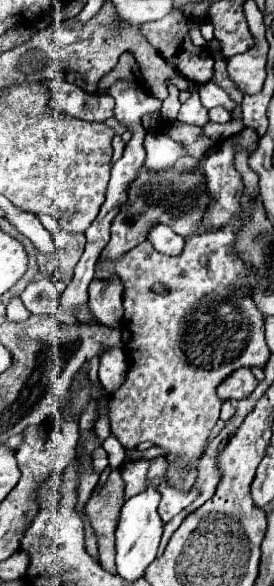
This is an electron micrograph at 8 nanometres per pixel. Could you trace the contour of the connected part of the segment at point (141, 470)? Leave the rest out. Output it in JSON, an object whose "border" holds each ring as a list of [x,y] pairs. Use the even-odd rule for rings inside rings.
{"border":[[[138,458],[120,466],[120,474],[124,480],[124,500],[148,488],[148,468],[150,468],[150,460],[146,458]]]}

